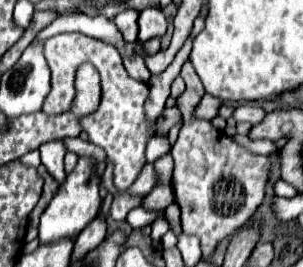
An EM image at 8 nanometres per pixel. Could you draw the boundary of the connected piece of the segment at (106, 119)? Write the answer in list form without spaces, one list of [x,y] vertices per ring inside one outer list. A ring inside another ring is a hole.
[[[59,34],[59,36],[49,38],[45,42],[45,58],[51,68],[51,92],[49,92],[47,100],[43,102],[45,106],[41,108],[41,112],[45,112],[45,114],[61,114],[63,110],[67,110],[71,106],[71,102],[75,98],[75,86],[73,86],[75,84],[75,70],[79,64],[91,62],[101,74],[101,86],[103,86],[101,104],[99,104],[97,112],[83,118],[81,126],[89,134],[89,140],[93,144],[101,146],[107,152],[107,158],[115,164],[115,170],[113,170],[115,178],[113,180],[115,180],[117,194],[113,196],[109,216],[113,220],[121,222],[127,218],[129,210],[141,206],[143,196],[133,196],[127,192],[129,192],[129,186],[137,180],[141,168],[147,164],[147,158],[145,158],[147,140],[157,134],[157,126],[147,120],[145,108],[143,108],[143,104],[149,96],[149,88],[147,88],[147,84],[133,80],[125,72],[117,48],[113,48],[111,44],[105,44],[101,40],[83,36],[83,34]]]

